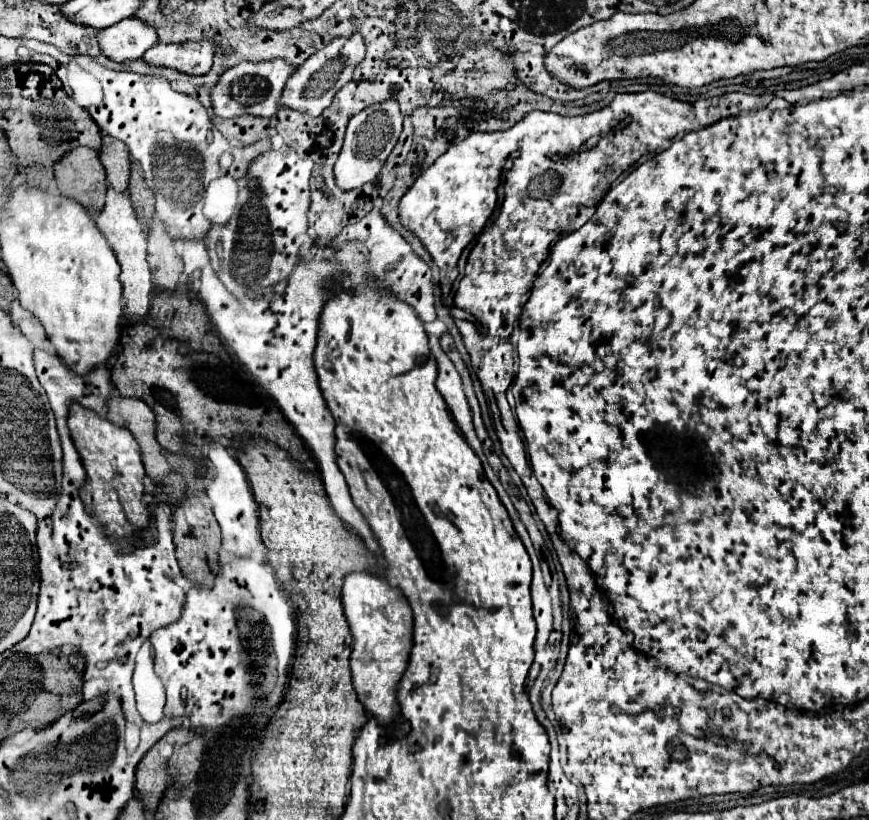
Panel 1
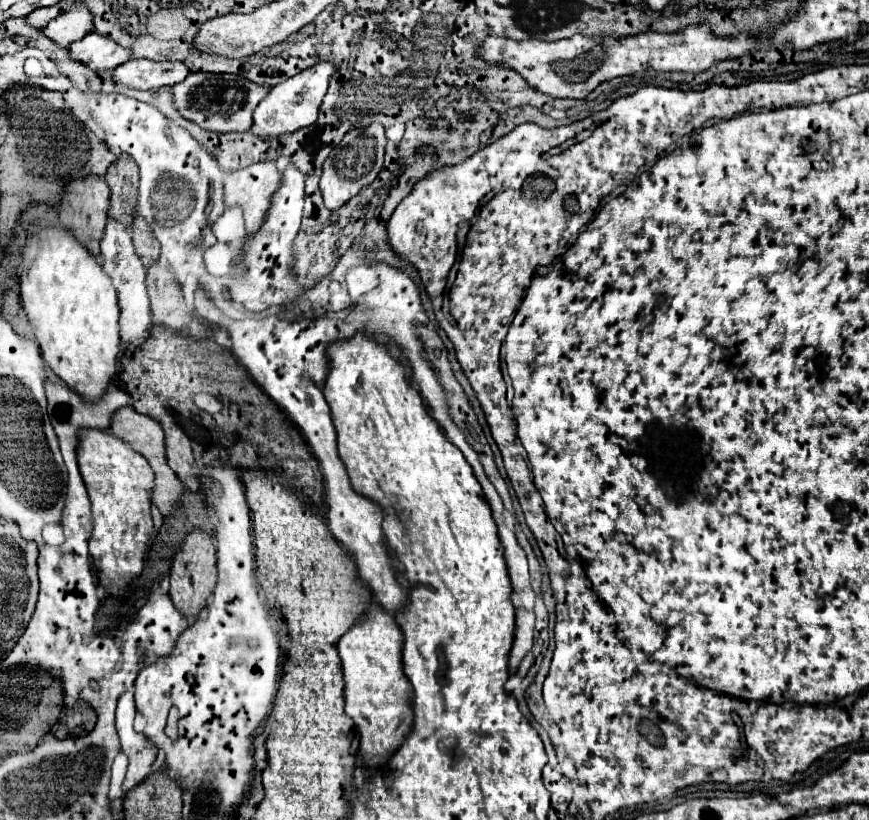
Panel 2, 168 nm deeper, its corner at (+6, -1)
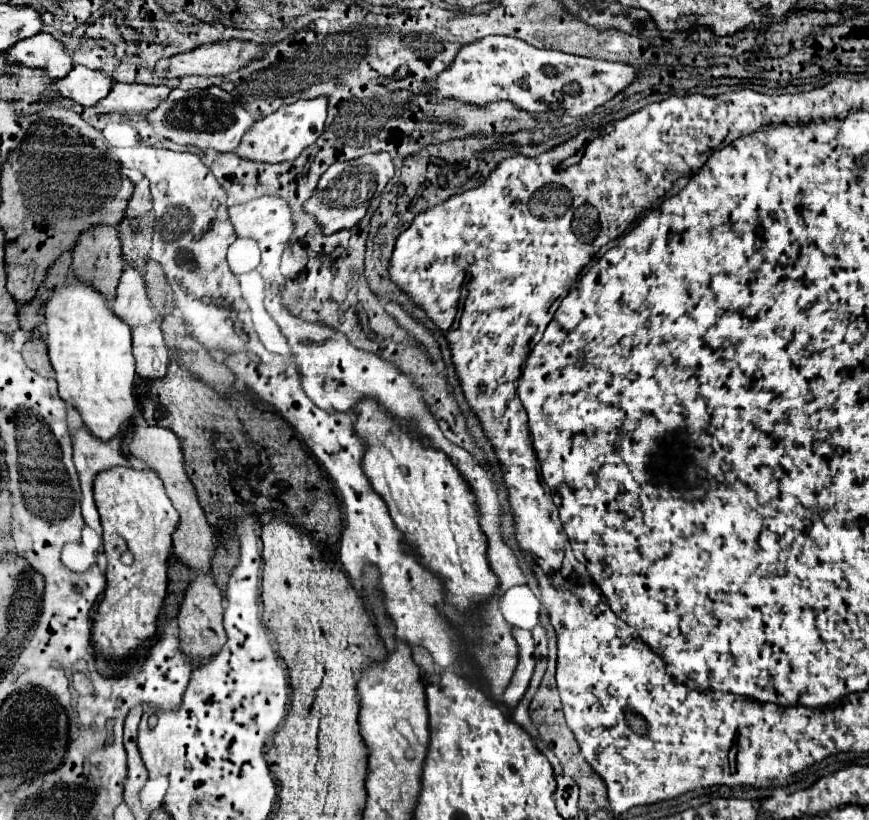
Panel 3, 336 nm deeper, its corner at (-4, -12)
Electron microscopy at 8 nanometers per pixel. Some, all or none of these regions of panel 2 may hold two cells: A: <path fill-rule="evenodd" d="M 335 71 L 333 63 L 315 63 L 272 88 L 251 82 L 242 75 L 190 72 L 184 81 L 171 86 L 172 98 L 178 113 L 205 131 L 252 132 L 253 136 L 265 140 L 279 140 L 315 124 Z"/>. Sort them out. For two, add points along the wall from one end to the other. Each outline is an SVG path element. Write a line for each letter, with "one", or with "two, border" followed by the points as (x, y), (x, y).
A: two, border (271, 88), (255, 106), (249, 131)

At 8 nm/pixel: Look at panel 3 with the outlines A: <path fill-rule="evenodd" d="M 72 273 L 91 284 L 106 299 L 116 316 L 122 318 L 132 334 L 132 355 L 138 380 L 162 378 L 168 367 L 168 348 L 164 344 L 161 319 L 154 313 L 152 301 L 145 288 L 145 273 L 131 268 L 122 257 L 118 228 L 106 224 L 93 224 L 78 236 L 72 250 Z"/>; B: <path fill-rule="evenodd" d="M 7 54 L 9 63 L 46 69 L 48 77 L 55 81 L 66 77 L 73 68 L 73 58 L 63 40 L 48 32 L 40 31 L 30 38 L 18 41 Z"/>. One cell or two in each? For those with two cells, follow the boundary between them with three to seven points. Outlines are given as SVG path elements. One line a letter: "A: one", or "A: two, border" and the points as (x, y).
A: two, border (124, 262), (116, 289), (110, 299)
B: one

